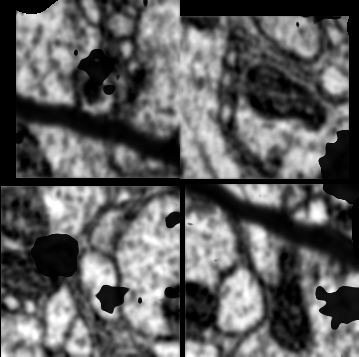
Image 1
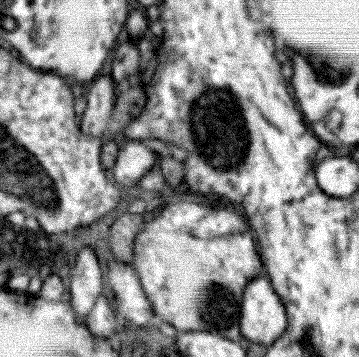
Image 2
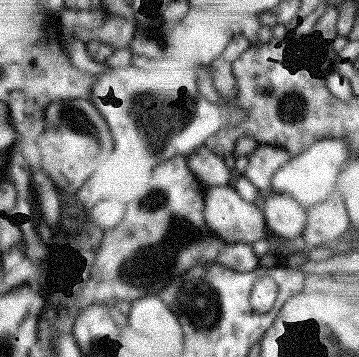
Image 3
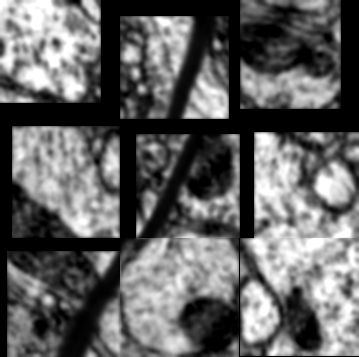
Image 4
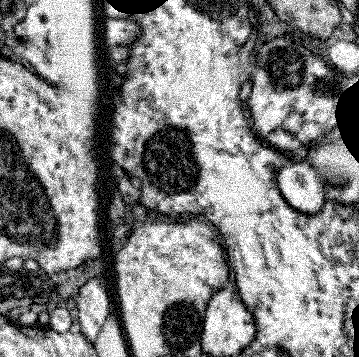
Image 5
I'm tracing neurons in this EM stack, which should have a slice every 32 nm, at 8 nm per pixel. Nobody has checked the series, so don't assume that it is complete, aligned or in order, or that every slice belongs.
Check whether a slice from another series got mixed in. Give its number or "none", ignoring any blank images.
3

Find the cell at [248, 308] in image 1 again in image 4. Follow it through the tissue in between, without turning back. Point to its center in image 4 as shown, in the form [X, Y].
[260, 317]

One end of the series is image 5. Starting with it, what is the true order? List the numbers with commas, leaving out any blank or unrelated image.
5, 2, 4, 1

